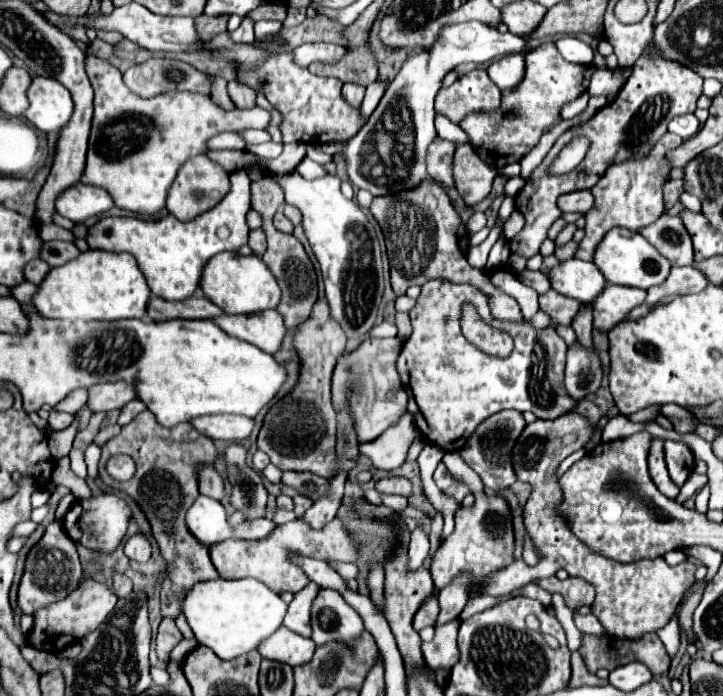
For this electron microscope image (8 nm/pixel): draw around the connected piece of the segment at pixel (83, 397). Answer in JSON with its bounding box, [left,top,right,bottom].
[55,390,87,414]

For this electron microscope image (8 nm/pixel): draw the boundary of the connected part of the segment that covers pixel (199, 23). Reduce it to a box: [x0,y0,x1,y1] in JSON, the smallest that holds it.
[195,14,229,40]

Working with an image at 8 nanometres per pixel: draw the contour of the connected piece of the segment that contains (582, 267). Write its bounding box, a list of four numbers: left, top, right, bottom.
[549,258,607,304]

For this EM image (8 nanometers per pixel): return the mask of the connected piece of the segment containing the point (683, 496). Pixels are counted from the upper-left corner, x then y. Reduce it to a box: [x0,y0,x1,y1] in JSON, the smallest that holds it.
[675,474,707,504]

